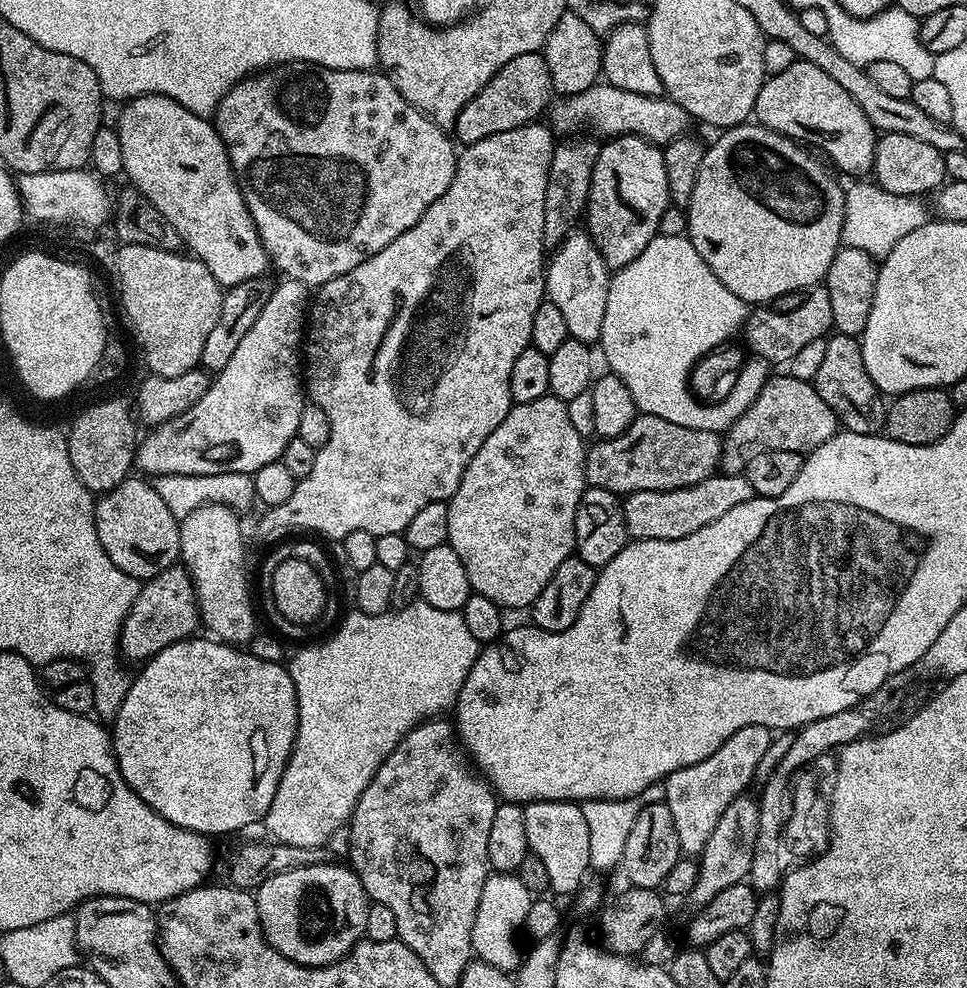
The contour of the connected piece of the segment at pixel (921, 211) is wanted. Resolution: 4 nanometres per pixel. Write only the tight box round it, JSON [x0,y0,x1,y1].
[840,182,930,258]

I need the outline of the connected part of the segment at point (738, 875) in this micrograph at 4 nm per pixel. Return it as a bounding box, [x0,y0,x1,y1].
[689,795,760,908]

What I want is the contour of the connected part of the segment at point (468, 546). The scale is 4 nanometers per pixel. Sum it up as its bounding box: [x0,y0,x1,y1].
[446,394,586,610]

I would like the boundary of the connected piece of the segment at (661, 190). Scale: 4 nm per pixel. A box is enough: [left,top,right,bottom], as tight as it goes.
[586,136,670,270]

